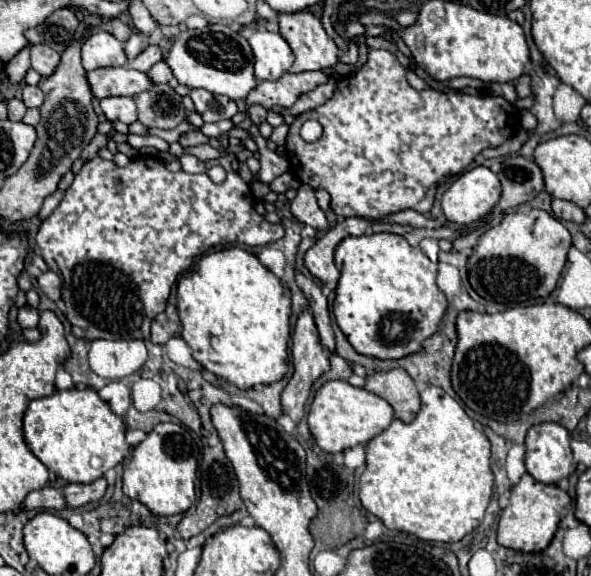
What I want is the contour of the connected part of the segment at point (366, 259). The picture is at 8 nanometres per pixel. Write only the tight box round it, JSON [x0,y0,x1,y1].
[333,233,447,359]

